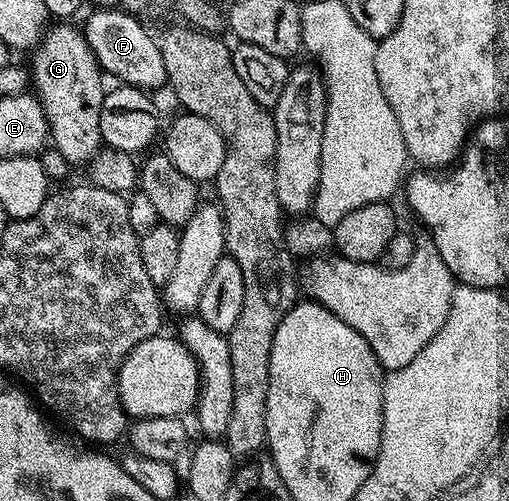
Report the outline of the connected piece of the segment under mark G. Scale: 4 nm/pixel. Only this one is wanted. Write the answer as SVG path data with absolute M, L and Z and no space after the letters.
M55 22L42 33L31 56L29 80L34 95L47 119L50 143L71 166L90 161L103 144L101 138L101 102L105 95L105 73L93 54L86 35L71 22Z

